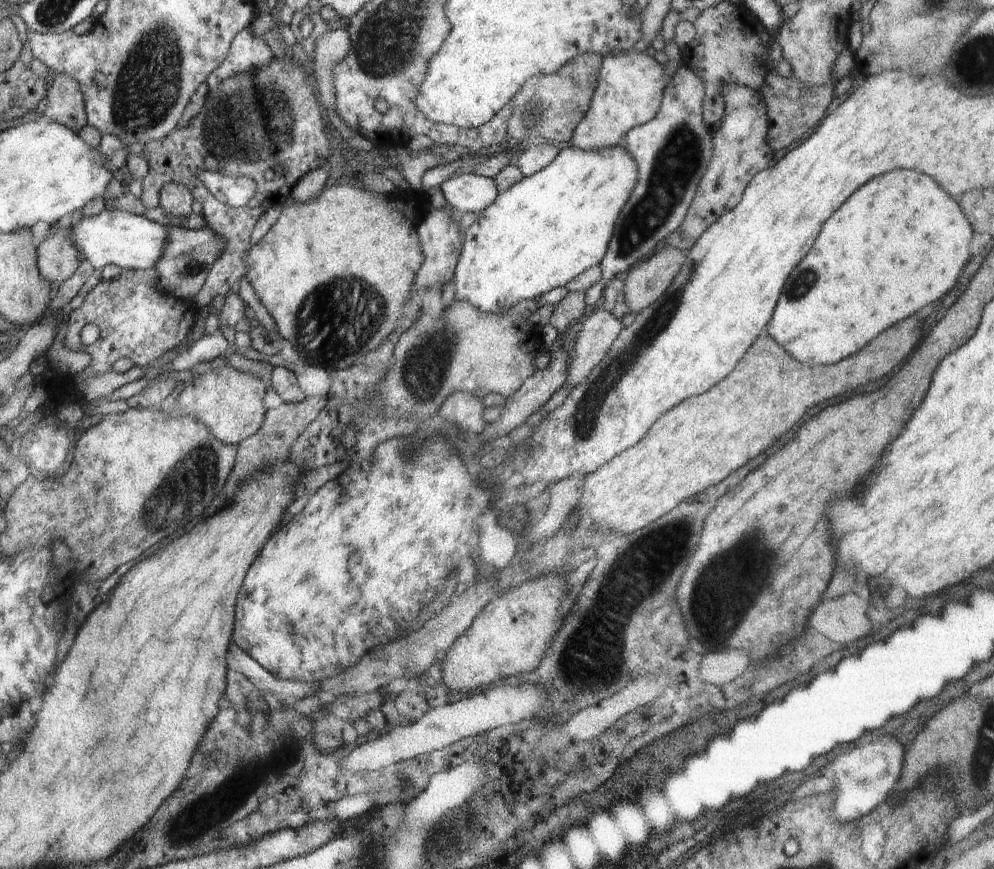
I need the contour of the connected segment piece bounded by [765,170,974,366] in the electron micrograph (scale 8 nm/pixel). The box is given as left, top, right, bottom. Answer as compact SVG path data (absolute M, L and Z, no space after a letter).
M894 170L894 172L882 174L874 180L870 180L856 194L852 194L822 225L822 232L816 238L816 244L812 246L812 252L808 252L808 256L804 256L804 260L792 270L792 276L784 284L784 292L778 300L778 306L774 310L774 316L769 320L769 326L766 328L765 334L770 335L786 352L790 352L800 362L808 362L812 366L834 364L834 362L862 350L874 336L878 336L888 326L892 326L892 324L900 322L902 318L918 312L926 304L932 304L938 298L942 298L956 284L958 274L961 274L966 267L964 264L972 258L973 254L970 252L970 248L974 236L972 236L972 226L970 226L968 218L964 216L960 206L954 202L954 198L938 182L924 182L924 180L932 180L932 178L924 176L920 172L914 172L914 170Z

